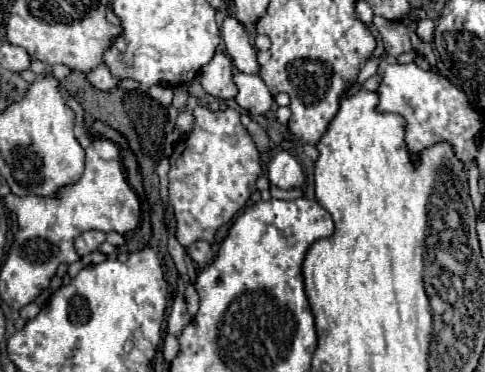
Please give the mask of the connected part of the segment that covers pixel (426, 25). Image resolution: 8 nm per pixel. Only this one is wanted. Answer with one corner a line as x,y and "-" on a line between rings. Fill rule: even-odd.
426,18
426,20
421,20
417,24
416,33
419,38
422,40
426,40
426,42
432,42
432,38
434,38
434,20
430,20
430,18

